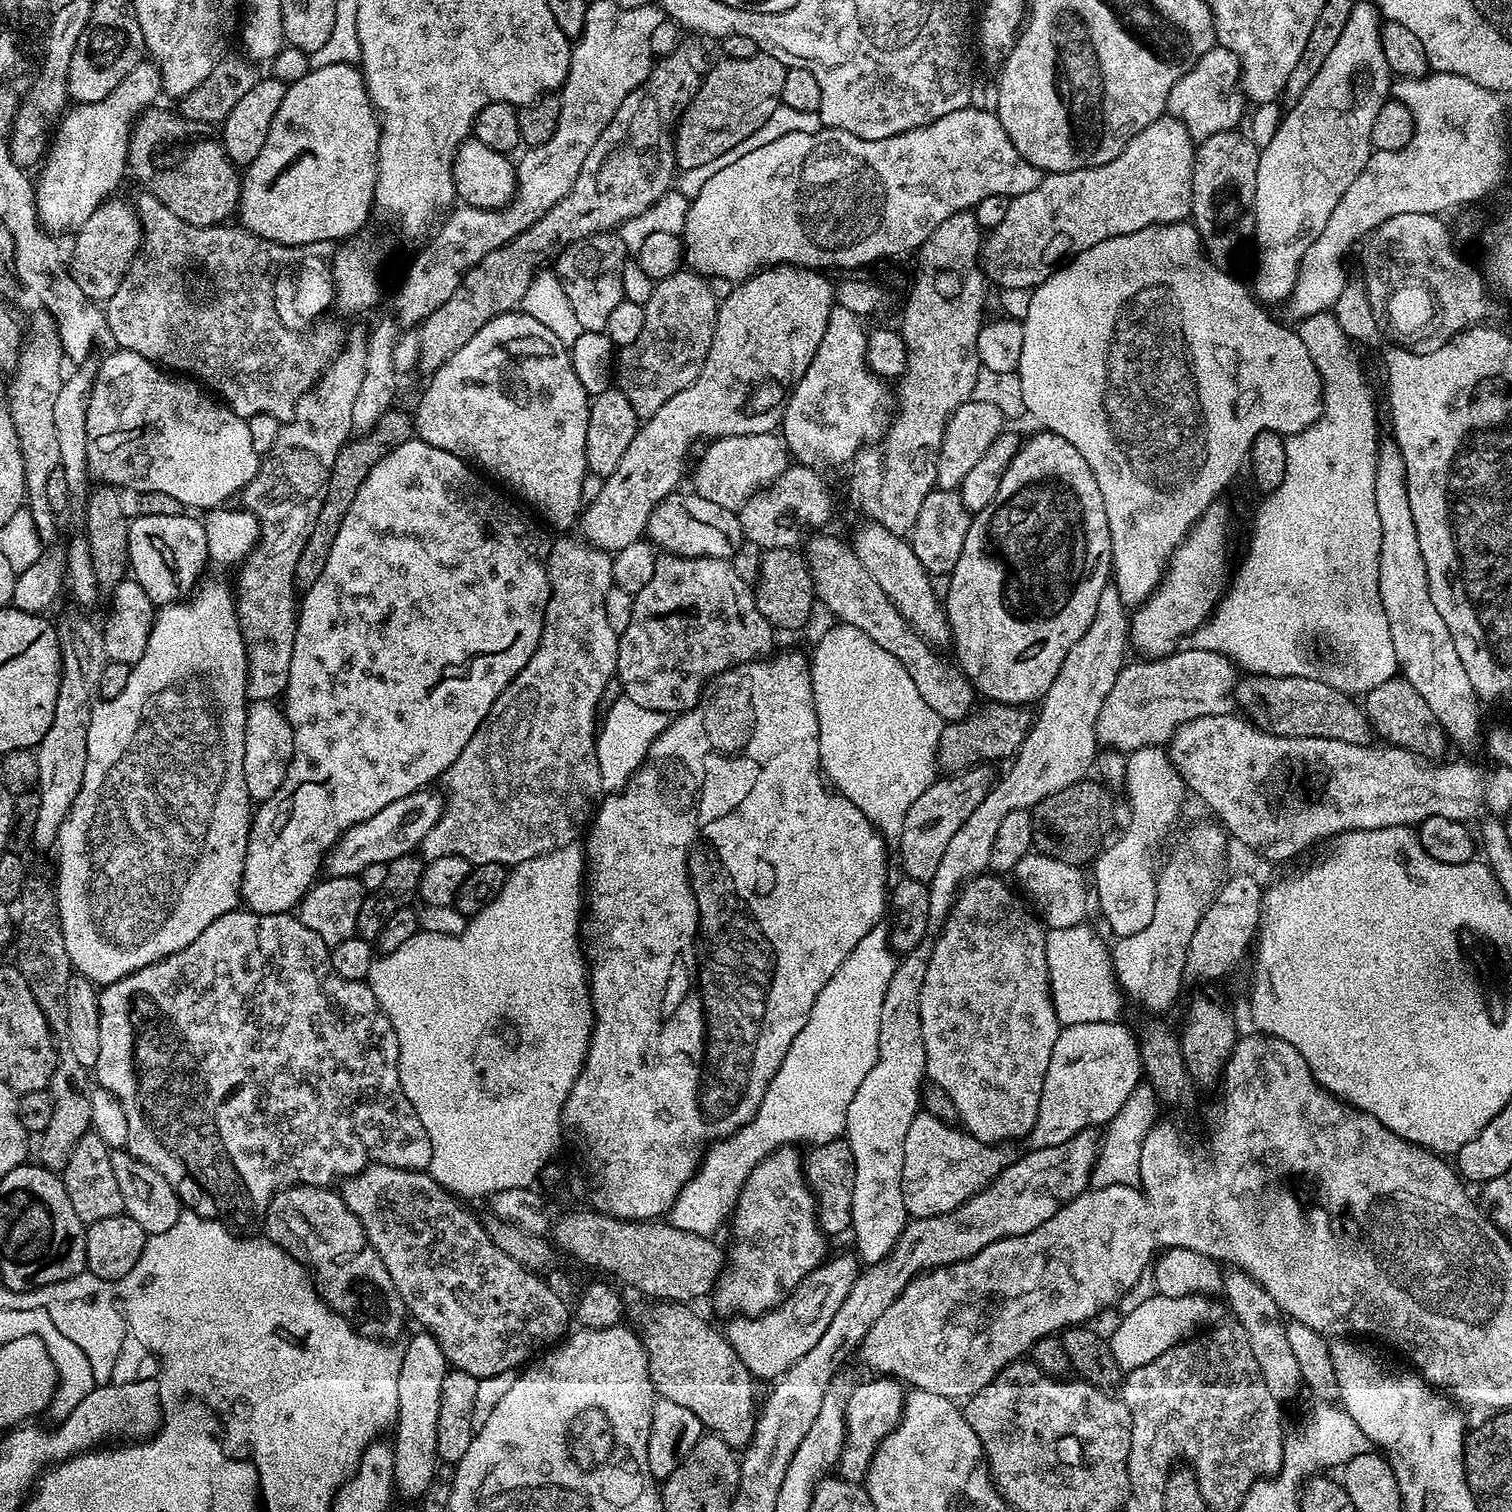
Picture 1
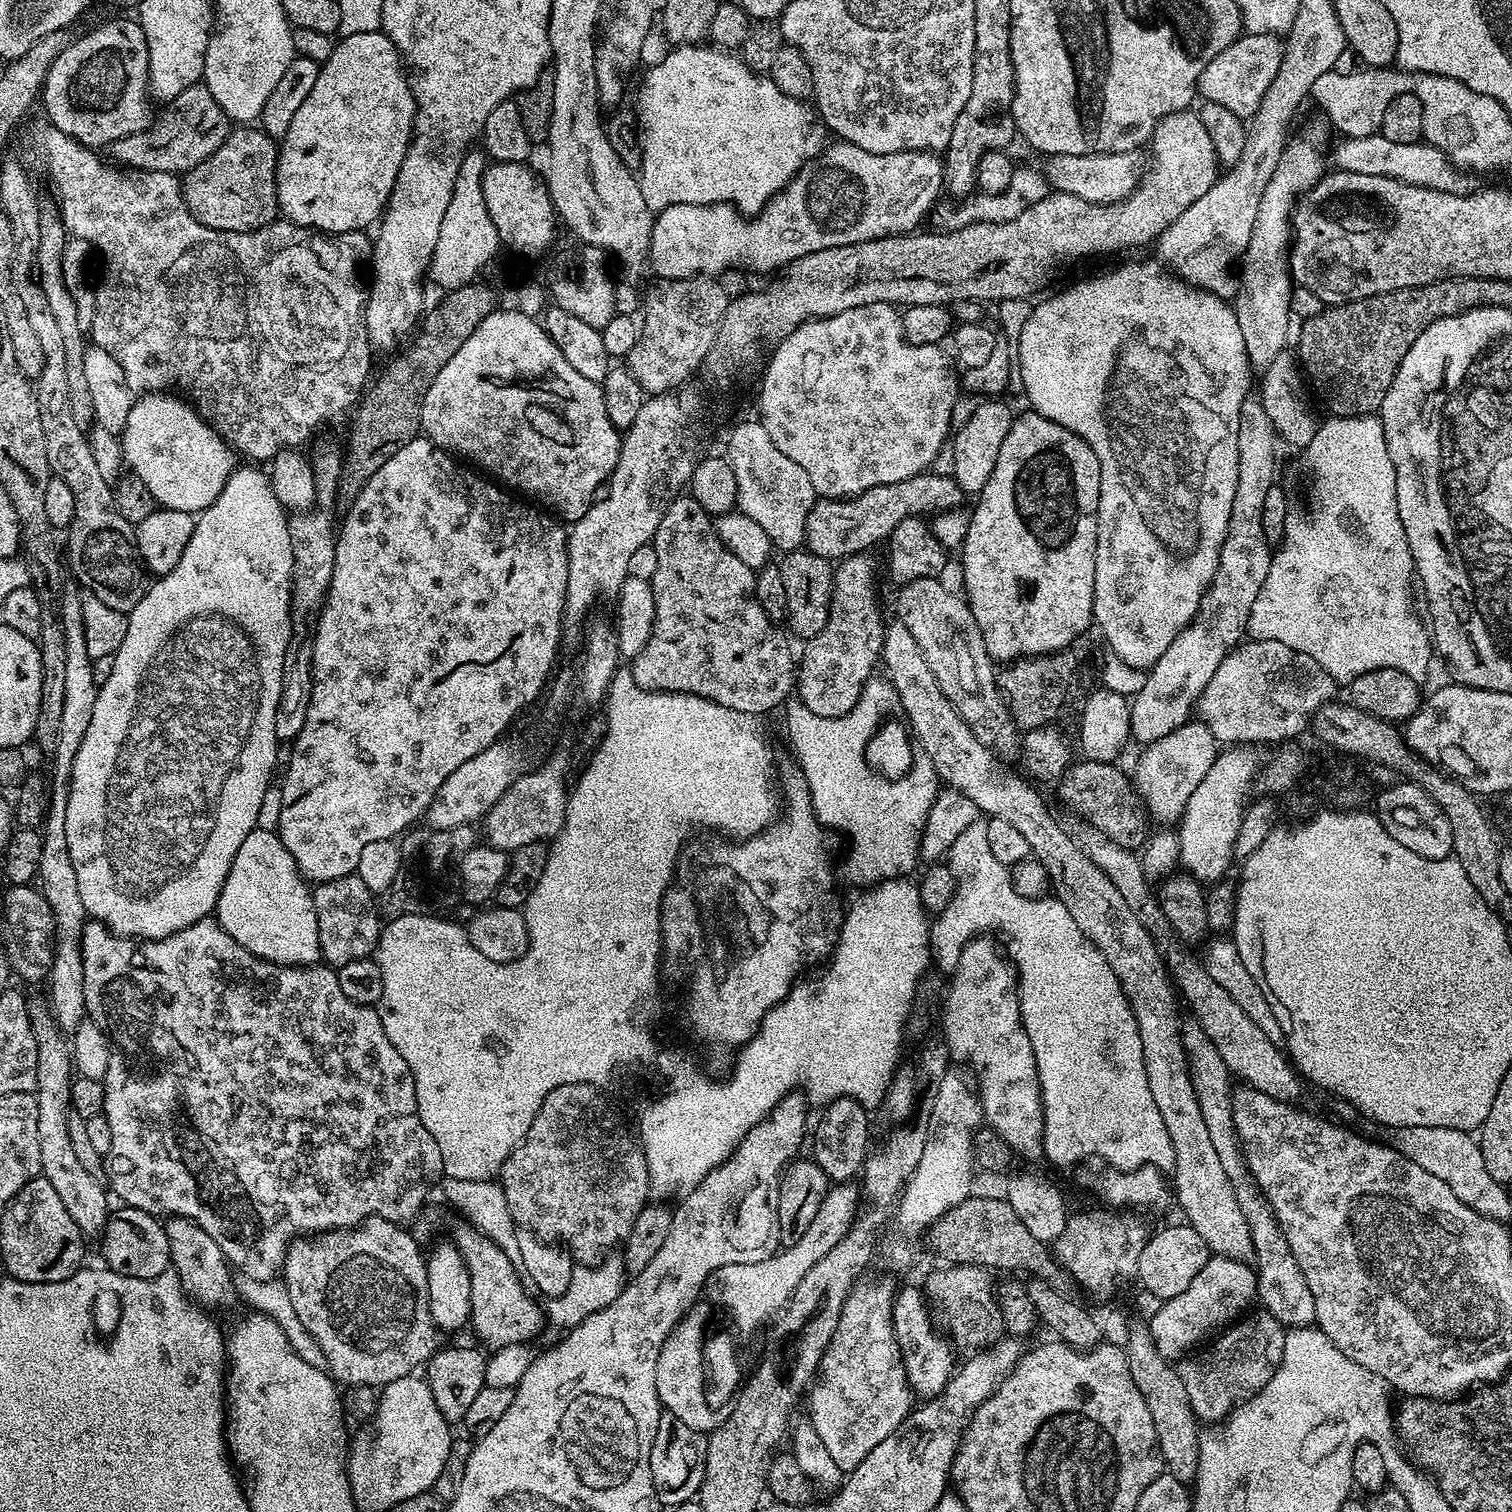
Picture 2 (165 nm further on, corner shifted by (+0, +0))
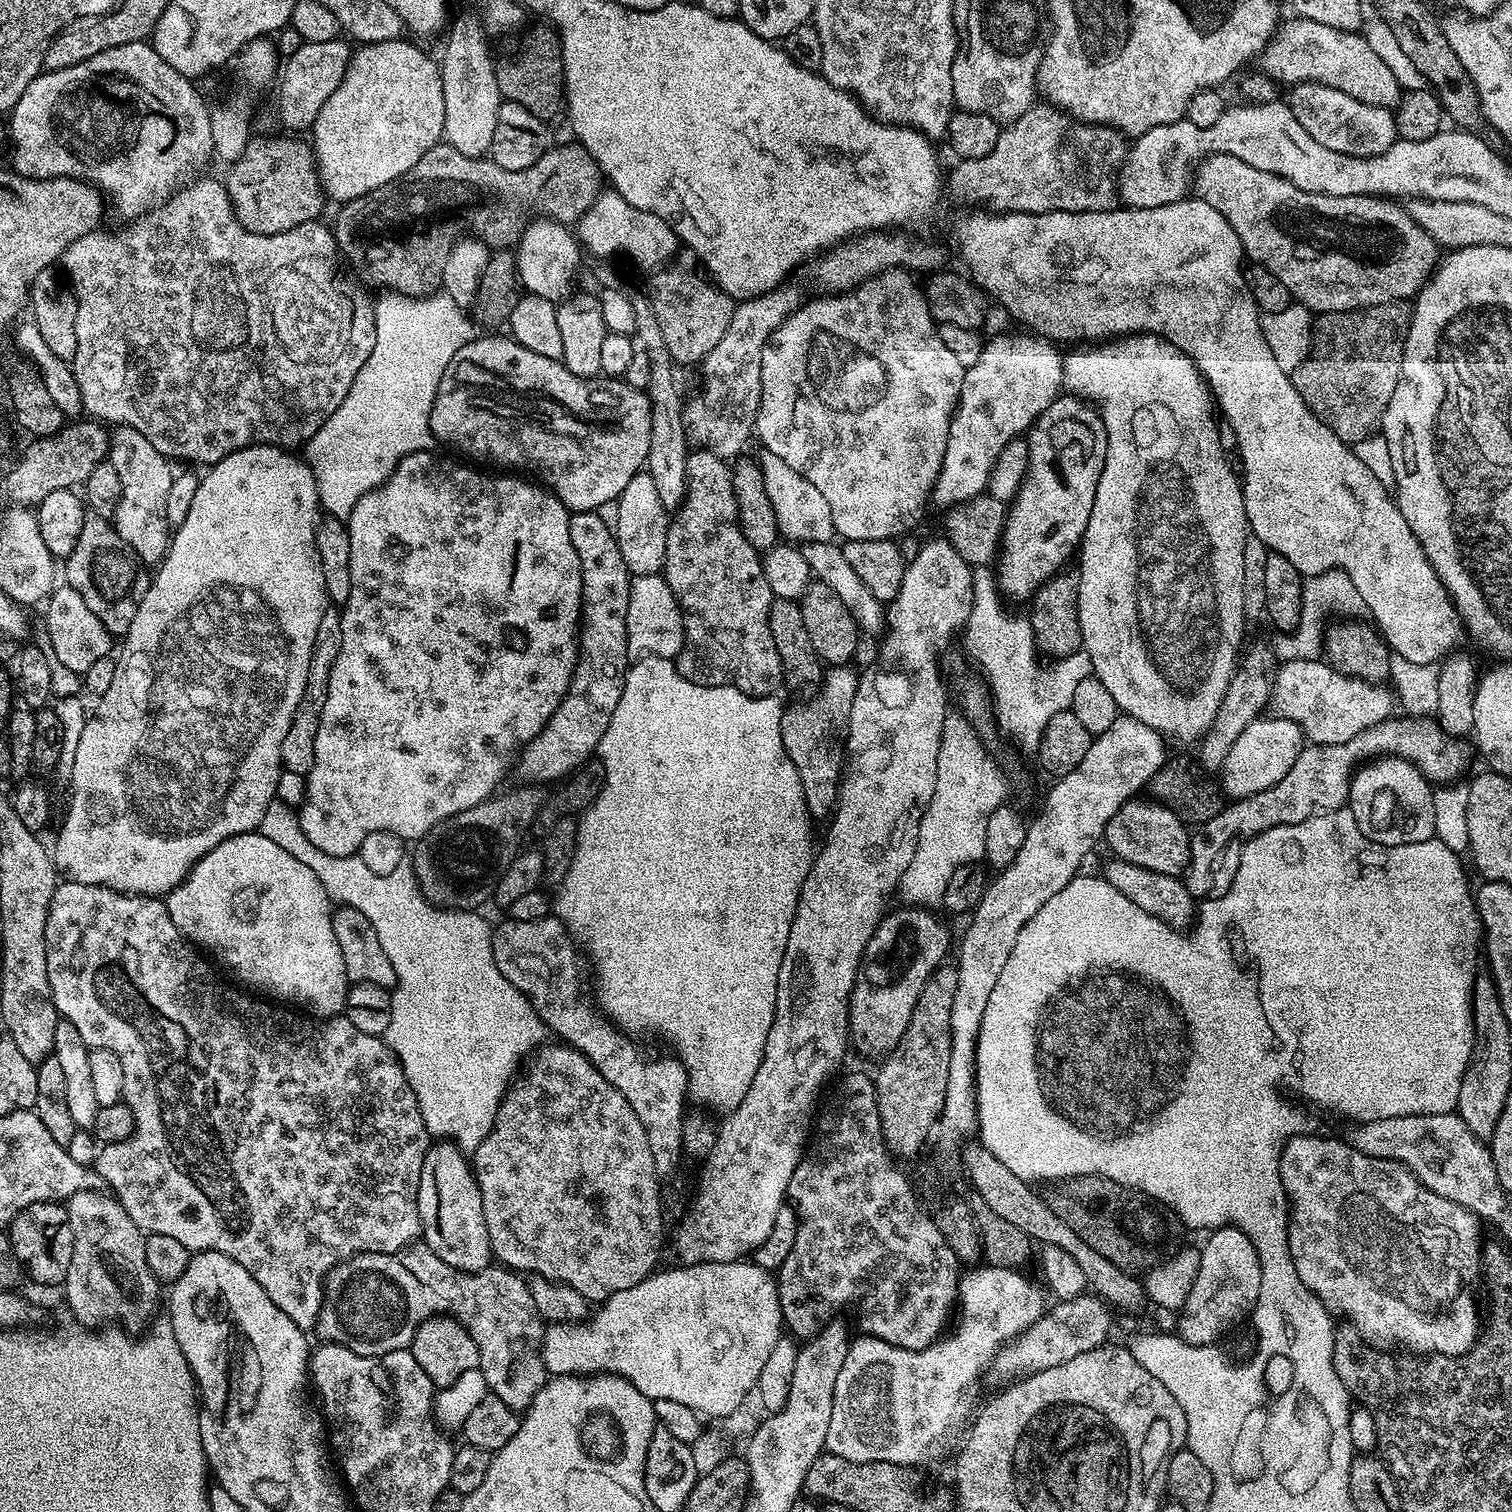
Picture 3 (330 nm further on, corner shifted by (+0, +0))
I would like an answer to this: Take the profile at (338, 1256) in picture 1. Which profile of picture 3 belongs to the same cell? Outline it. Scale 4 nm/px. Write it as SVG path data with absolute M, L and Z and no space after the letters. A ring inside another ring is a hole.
M423 1242L409 1246L399 1254L359 1253L328 1273L328 1279L324 1281L324 1307L314 1332L321 1336L321 1341L341 1344L363 1356L381 1356L411 1349L416 1326L437 1314L452 1316L468 1331L470 1338L474 1338L480 1351L479 1370L485 1376L491 1395L506 1402L510 1410L526 1413L537 1391L544 1387L550 1376L541 1352L546 1321L540 1317L538 1306L534 1306L525 1277L503 1266L489 1266L480 1272L459 1272L454 1266L442 1262L442 1258Z

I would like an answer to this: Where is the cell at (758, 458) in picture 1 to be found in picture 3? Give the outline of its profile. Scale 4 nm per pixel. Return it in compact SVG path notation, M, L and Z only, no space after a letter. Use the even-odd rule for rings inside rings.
M761 451L758 461L766 495L776 515L779 535L784 538L797 536L797 541L805 544L831 541L836 536L836 527L830 518L830 505L826 502L826 498L822 498L822 493L811 482L806 482L806 478L802 478L798 470L786 466L786 462L778 458L778 454Z

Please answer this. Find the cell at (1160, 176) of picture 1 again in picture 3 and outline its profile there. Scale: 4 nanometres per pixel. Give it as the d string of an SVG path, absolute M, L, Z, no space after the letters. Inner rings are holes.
M1217 152L1204 157L1196 165L1194 169L1194 192L1199 199L1205 200L1210 206L1214 206L1214 210L1218 210L1222 214L1222 218L1226 218L1226 222L1230 222L1230 226L1234 226L1234 230L1244 247L1245 257L1249 261L1253 260L1251 261L1253 265L1265 268L1271 274L1274 274L1278 278L1278 282L1282 282L1288 287L1293 301L1299 302L1316 314L1350 311L1353 308L1372 307L1375 304L1390 303L1392 301L1407 301L1409 298L1415 297L1416 293L1427 284L1428 277L1432 275L1438 264L1438 255L1436 256L1438 244L1431 233L1422 230L1422 226L1418 226L1418 222L1414 222L1414 218L1410 218L1407 207L1400 205L1399 208L1396 205L1399 203L1395 199L1385 198L1380 194L1371 196L1331 196L1325 192L1307 192L1298 186L1294 186L1286 178L1276 176L1273 172L1258 170L1254 166L1242 162L1242 158L1234 158L1230 154L1218 154Z

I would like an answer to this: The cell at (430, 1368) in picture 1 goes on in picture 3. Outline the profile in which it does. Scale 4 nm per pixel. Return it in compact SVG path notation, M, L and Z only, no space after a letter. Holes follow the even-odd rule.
M440 1138L429 1147L422 1162L422 1174L418 1186L418 1214L420 1215L420 1231L423 1243L442 1262L454 1266L459 1272L480 1272L493 1263L494 1257L490 1246L490 1234L486 1234L486 1214L482 1214L482 1194L480 1190L472 1190L470 1196L456 1196L456 1182L466 1184L466 1172L473 1172L469 1157L461 1152L458 1145L447 1138Z

